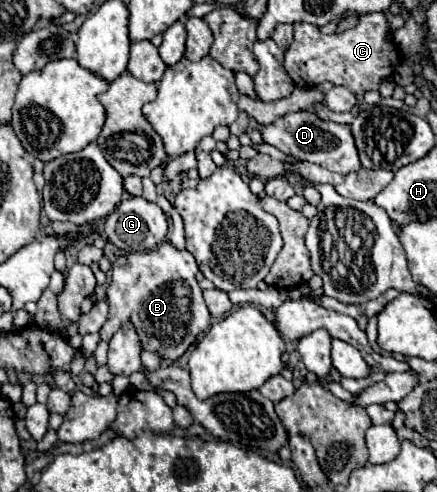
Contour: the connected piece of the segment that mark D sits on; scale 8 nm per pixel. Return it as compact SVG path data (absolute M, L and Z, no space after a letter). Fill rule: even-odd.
M296 111L296 113L286 113L278 117L274 123L262 129L262 139L264 143L270 143L276 149L294 155L300 161L322 165L328 171L334 171L340 175L348 175L352 171L362 169L350 125L340 125L334 121L320 121L320 117L308 111Z

